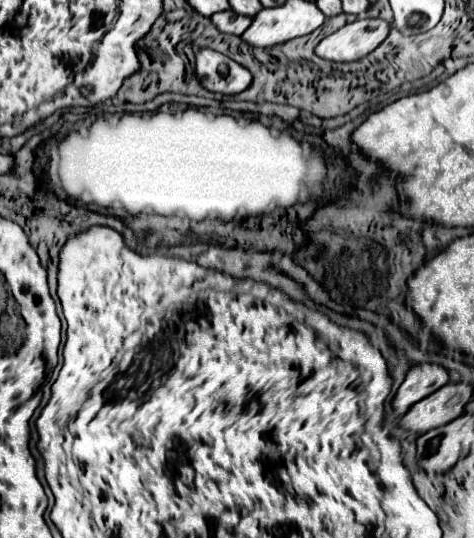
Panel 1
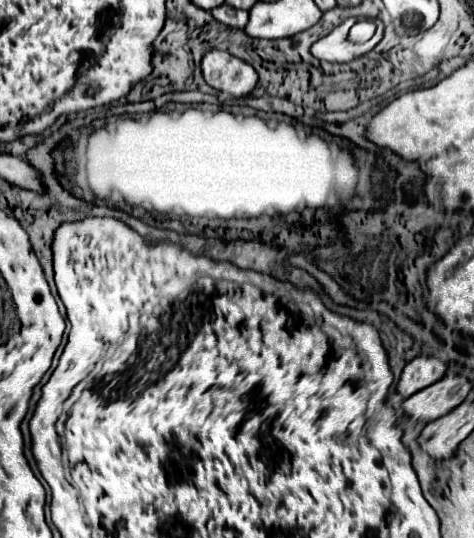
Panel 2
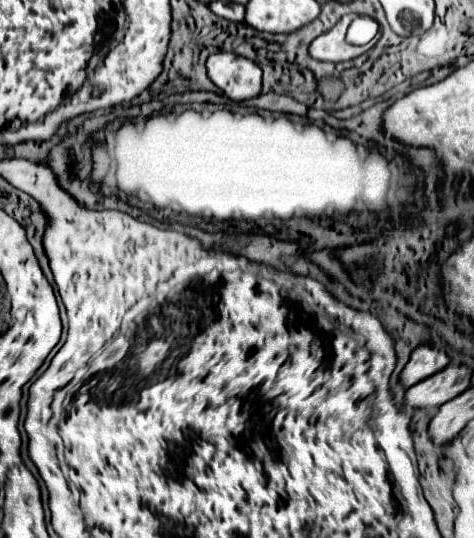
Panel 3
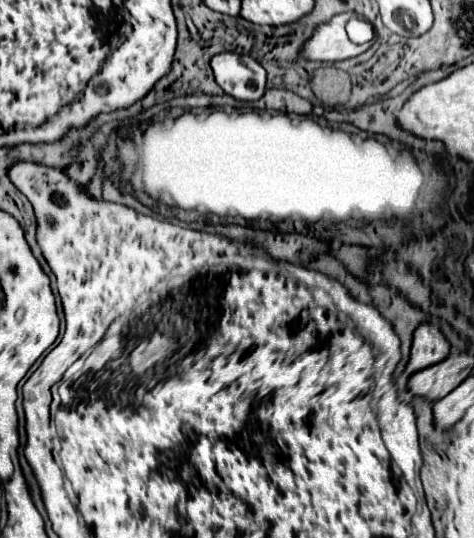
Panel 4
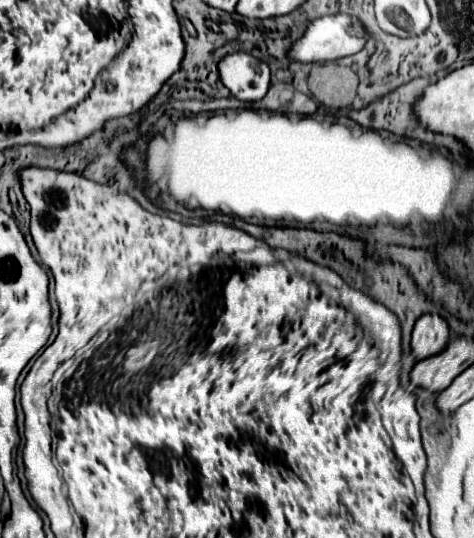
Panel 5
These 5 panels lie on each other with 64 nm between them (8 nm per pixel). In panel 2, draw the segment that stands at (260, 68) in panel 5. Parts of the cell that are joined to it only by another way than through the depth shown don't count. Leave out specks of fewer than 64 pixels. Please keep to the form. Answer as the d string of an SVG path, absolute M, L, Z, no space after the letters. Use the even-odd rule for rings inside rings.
M208 50L200 62L200 68L208 86L228 92L234 98L248 96L252 88L256 88L256 70L228 52Z

